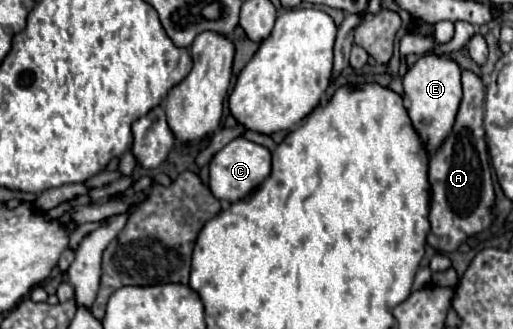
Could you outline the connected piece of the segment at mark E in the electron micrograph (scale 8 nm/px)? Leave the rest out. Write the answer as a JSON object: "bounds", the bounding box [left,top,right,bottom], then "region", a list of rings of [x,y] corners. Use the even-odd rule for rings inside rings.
{"bounds":[402,54,462,152],"region":[[[426,54],[426,56],[418,58],[418,62],[414,64],[414,68],[410,72],[406,72],[406,76],[402,78],[402,86],[404,86],[404,98],[410,102],[408,116],[412,120],[414,130],[424,140],[426,152],[438,150],[452,132],[458,104],[462,100],[458,64],[446,56]]]}

